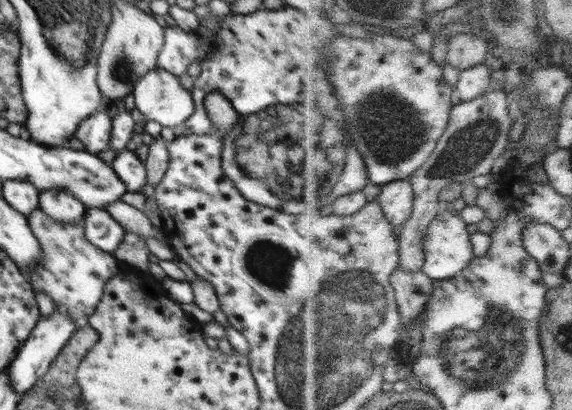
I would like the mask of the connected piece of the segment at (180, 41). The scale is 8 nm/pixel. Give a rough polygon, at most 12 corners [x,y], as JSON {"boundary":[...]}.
{"boundary":[[164,28],[157,67],[179,77],[216,49],[197,30]]}

